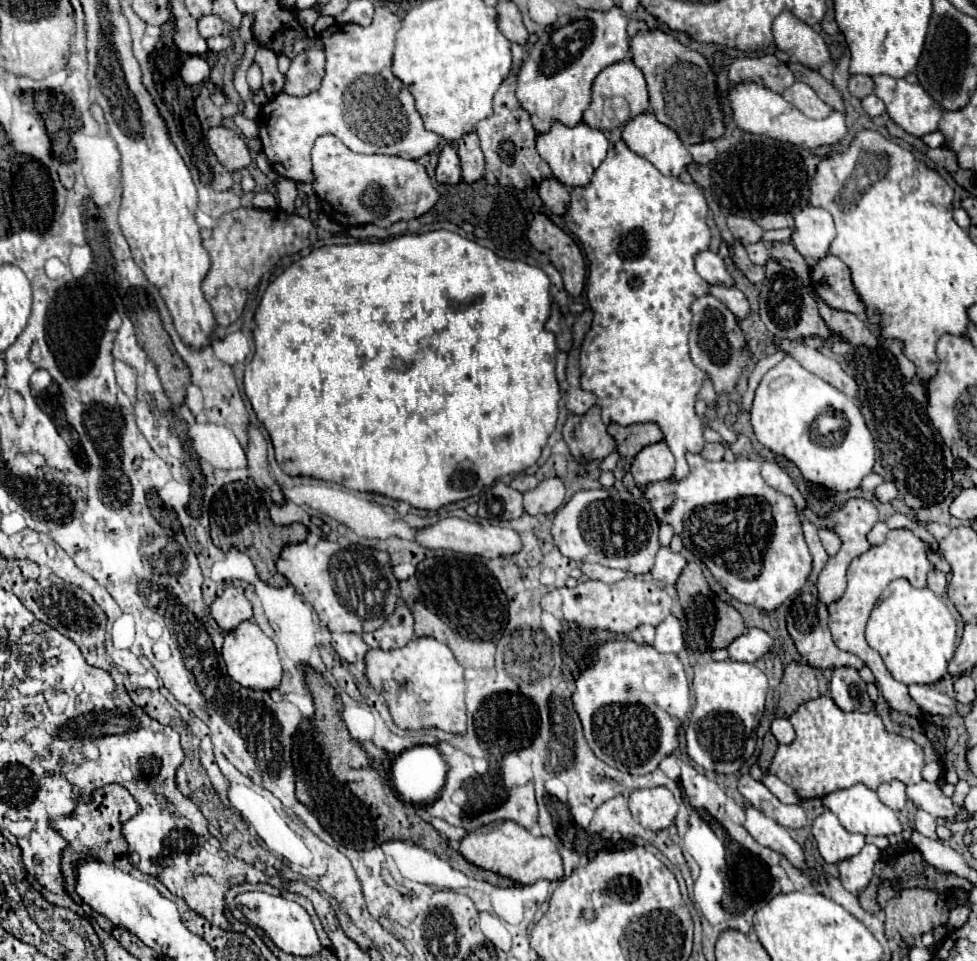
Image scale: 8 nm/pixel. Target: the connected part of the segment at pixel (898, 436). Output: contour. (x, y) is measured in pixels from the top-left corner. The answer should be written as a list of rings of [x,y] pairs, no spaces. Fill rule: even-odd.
[[[818,300],[818,310],[830,332],[852,346],[848,366],[854,370],[852,376],[858,382],[858,404],[876,442],[874,472],[886,482],[894,482],[900,498],[912,510],[940,504],[954,488],[952,474],[956,460],[926,414],[926,386],[920,382],[910,382],[908,386],[908,380],[898,370],[896,356],[858,316],[832,310],[822,300]]]

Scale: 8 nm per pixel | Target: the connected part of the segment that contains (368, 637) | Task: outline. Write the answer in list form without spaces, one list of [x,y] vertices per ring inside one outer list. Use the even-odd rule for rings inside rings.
[[[398,604],[394,614],[388,618],[388,622],[382,628],[370,634],[362,634],[362,638],[370,648],[398,650],[398,648],[404,648],[414,638],[412,626],[414,626],[414,620],[410,610],[404,604]]]

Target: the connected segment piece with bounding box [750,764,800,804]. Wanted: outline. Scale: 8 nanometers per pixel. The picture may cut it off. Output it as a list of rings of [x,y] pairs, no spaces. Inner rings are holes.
[[[758,764],[750,768],[750,776],[752,776],[754,780],[762,782],[782,804],[798,804],[798,802],[800,802],[800,798],[796,796],[796,792],[794,792],[788,784],[784,784],[780,778],[776,778],[776,776],[772,776],[772,774],[764,774],[764,772],[758,768]]]

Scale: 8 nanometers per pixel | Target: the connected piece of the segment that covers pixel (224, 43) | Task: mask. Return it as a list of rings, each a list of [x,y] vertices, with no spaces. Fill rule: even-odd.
[[[214,36],[214,38],[208,40],[208,48],[212,52],[224,52],[230,44],[232,44],[232,38],[230,36]]]

